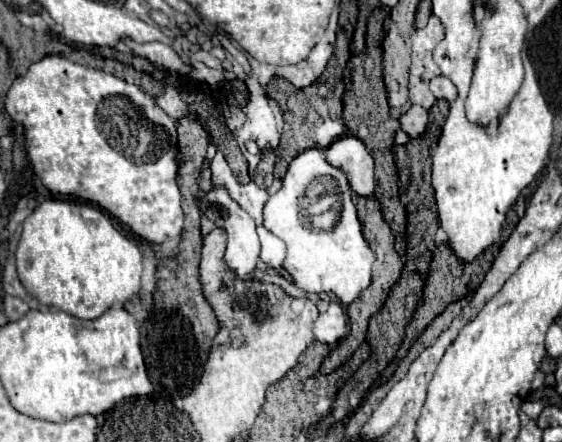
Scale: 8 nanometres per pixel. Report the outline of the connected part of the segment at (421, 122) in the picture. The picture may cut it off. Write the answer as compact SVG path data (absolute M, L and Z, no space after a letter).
M411 105L411 109L399 117L399 123L409 137L419 137L427 127L427 119L429 113L421 105Z

